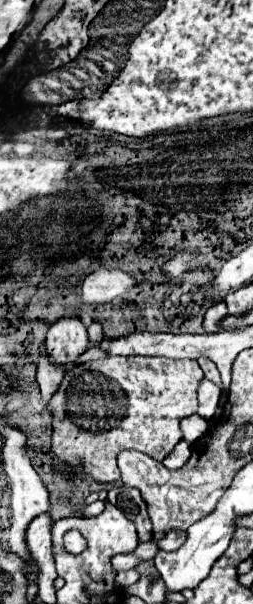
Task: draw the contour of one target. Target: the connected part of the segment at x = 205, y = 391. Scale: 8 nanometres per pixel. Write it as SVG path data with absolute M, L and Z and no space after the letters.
M203 377L197 395L199 395L199 409L197 409L197 413L203 415L205 419L213 417L215 407L217 407L219 397L221 397L221 389L213 381L209 381L207 377Z

